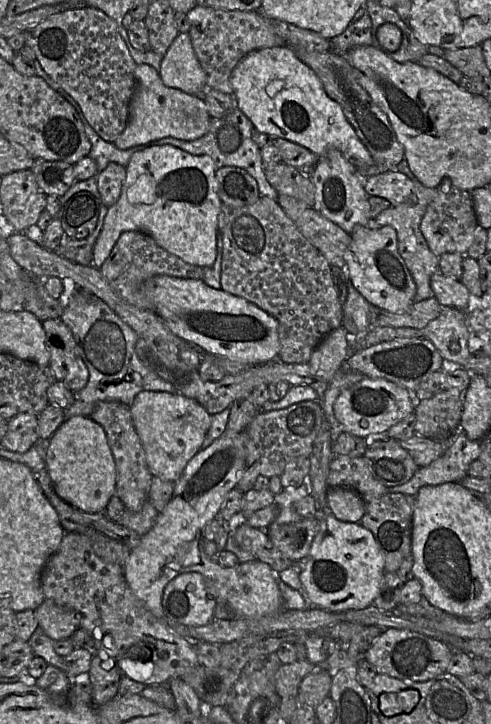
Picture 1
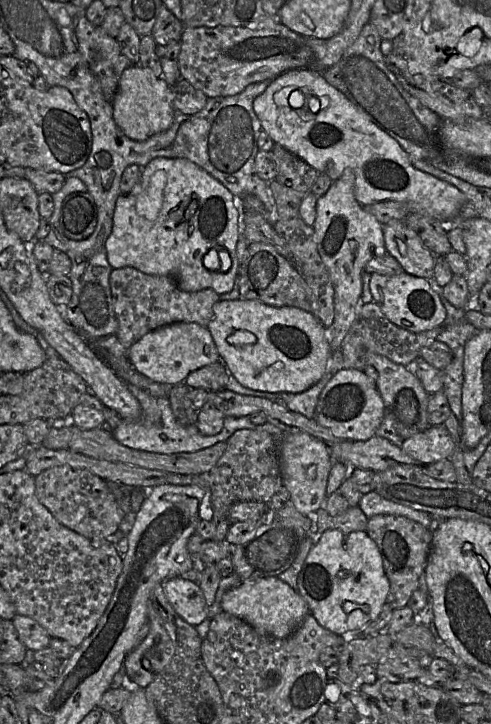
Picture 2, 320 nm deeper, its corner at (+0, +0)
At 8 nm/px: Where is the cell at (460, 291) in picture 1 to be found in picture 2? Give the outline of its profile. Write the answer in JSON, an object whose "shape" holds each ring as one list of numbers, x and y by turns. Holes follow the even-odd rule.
{"shape":[[404,220,383,224,387,253,402,266,404,272,433,280,436,256,424,246,421,238]]}

